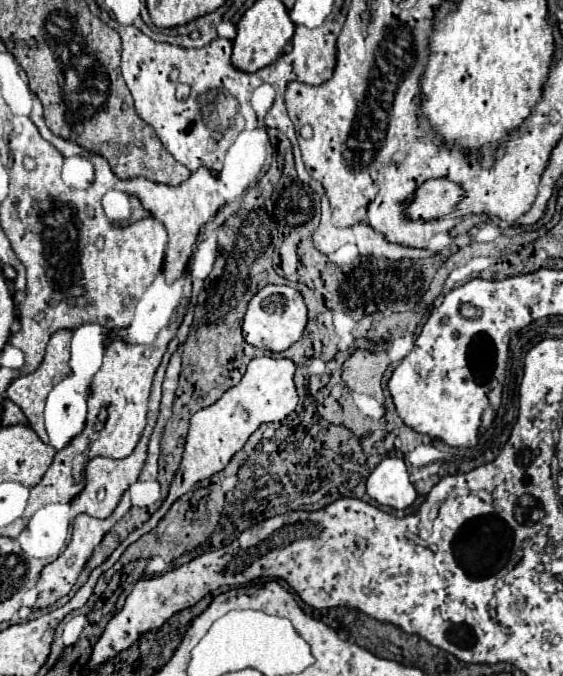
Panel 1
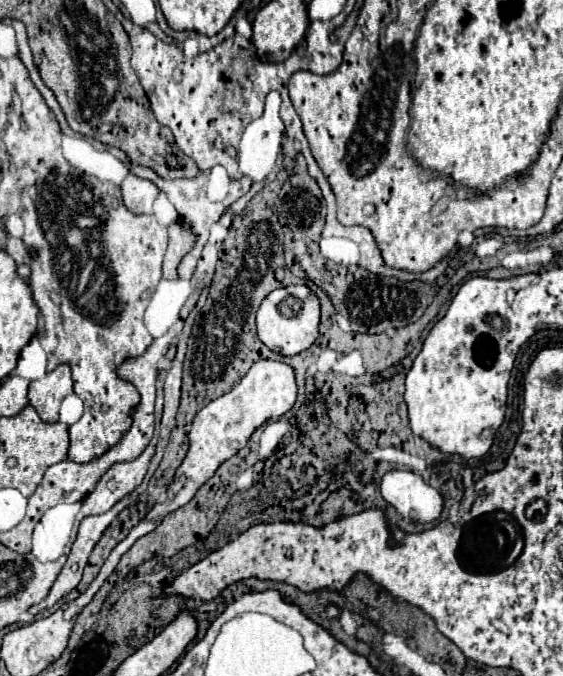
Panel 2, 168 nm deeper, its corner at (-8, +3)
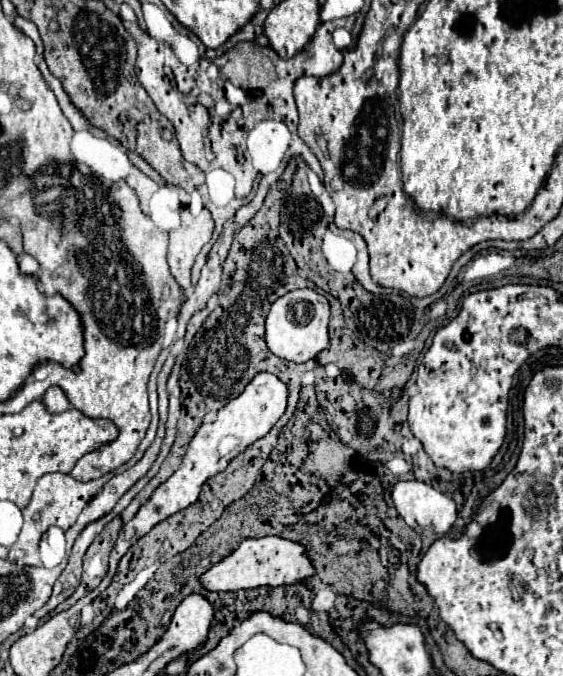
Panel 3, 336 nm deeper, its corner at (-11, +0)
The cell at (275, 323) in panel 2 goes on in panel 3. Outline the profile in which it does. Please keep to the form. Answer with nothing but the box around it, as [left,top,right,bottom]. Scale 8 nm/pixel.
[265,288,329,364]

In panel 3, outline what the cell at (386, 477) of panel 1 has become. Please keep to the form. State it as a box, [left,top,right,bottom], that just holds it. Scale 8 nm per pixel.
[391,480,457,536]

